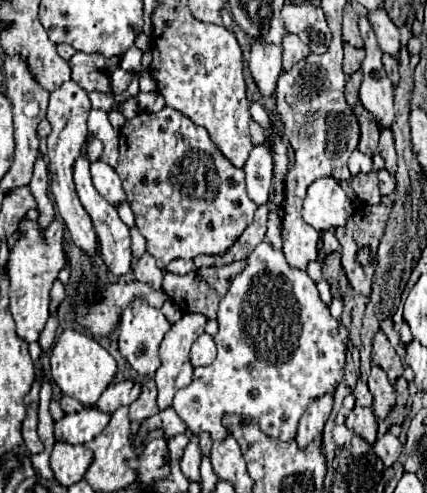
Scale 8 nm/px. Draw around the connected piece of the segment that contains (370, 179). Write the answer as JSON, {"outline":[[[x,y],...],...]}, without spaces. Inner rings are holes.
{"outline":[[[369,172],[369,174],[357,174],[351,178],[351,188],[357,194],[357,198],[365,204],[379,204],[381,194],[377,188],[377,174]]]}

